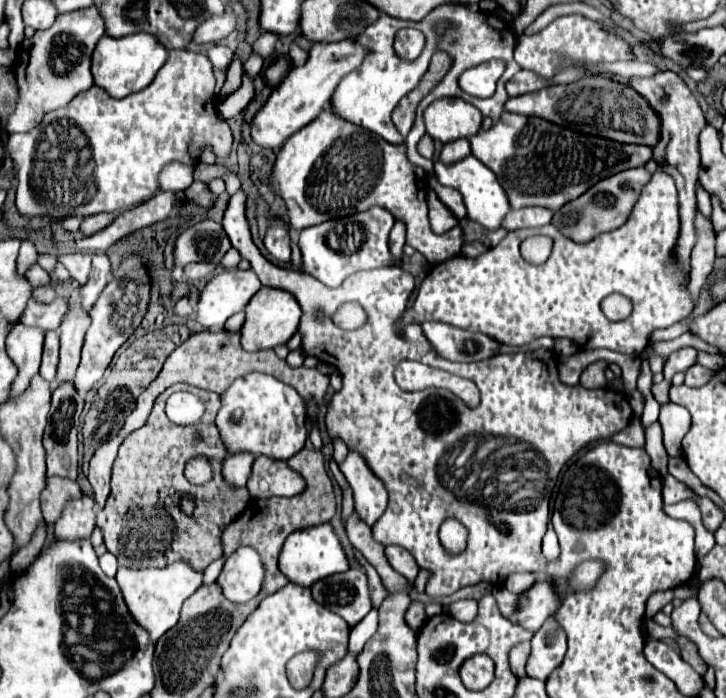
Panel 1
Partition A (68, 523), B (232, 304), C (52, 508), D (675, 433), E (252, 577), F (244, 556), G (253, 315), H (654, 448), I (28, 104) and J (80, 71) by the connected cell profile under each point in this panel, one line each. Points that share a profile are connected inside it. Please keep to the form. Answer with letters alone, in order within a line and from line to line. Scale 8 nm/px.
A
B
C
D
E F
G
H
I J

